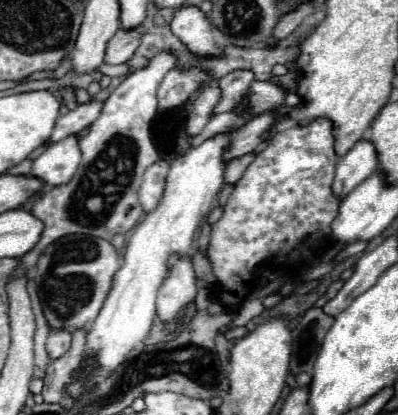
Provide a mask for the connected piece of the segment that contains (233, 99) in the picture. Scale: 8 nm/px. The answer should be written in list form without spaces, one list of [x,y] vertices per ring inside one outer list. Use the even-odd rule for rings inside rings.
[[[234,70],[226,74],[224,78],[220,78],[218,88],[222,90],[222,96],[212,110],[212,116],[232,110],[238,104],[238,100],[246,94],[252,80],[254,80],[254,74],[250,70]]]

